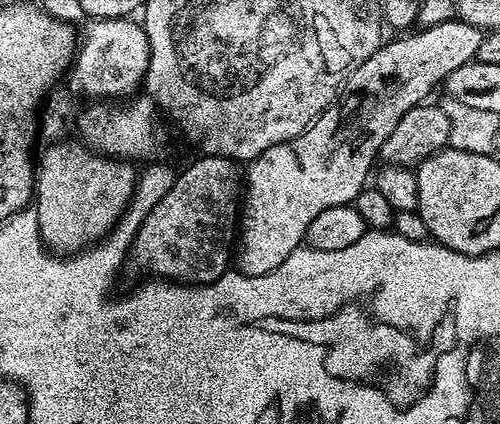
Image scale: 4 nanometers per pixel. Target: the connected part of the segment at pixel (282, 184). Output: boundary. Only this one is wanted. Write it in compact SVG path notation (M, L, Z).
M453 18L440 25L399 35L402 37L391 44L390 41L383 43L372 58L364 61L346 79L337 100L317 116L301 136L272 146L249 161L250 173L247 171L244 176L244 207L240 212L240 243L236 248L237 271L245 276L274 272L288 254L303 247L308 226L312 226L312 221L324 214L324 210L332 210L332 206L353 205L354 199L367 187L369 180L366 179L369 176L371 179L376 168L374 159L379 159L384 142L388 142L388 134L396 130L400 118L423 103L429 97L426 95L437 84L439 87L445 82L452 70L460 70L460 66L471 63L477 57L483 35L483 29Z

